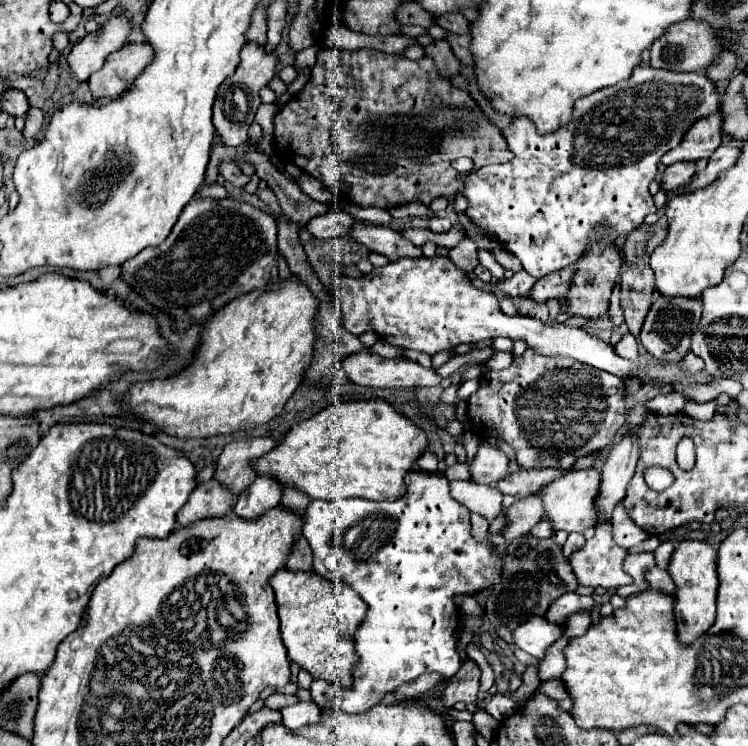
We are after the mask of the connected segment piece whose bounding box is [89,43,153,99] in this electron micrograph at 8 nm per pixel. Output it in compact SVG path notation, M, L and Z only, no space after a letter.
M147 43L123 45L123 49L111 53L105 59L105 65L89 77L89 89L93 97L95 99L119 97L151 59L153 49L149 49Z

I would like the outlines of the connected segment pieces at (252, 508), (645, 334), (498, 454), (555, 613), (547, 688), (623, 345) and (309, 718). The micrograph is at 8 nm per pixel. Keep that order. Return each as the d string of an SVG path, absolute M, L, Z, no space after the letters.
M257 477L251 487L237 499L233 511L237 517L245 519L245 521L253 521L257 517L261 517L267 509L273 509L279 505L281 501L281 485L269 477Z
M659 295L645 317L639 339L653 357L657 357L661 361L681 361L685 357L685 353L689 351L691 335L693 335L693 329L699 325L699 319L701 319L701 301L699 299Z
M483 439L479 445L479 451L475 455L475 459L469 463L469 473L471 473L471 481L475 483L497 483L501 477L507 477L507 469L509 469L509 459L501 449L493 449L489 447Z
M565 593L557 601L553 601L553 605L549 605L549 609L545 613L545 619L549 623L561 625L569 615L573 615L577 611L583 611L583 609L589 609L589 605L591 605L589 597L581 597L577 593Z
M549 679L549 681L541 683L537 687L537 691L543 693L543 695L547 695L547 697L551 697L551 699L555 699L555 701L561 701L561 699L567 699L569 697L567 691L565 691L565 687L563 687L563 683L557 681L557 679Z
M625 333L625 335L623 335L623 339L615 345L615 353L617 353L619 357L625 357L625 359L633 361L633 363L639 363L637 341L635 341L635 337L633 337L631 333Z
M307 701L307 703L295 703L295 705L281 709L281 715L283 715L285 727L299 729L303 725L317 723L321 719L321 709L313 701Z

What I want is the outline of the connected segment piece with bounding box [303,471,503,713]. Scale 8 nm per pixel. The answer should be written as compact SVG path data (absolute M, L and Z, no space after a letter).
M409 471L405 477L405 495L397 501L367 501L367 499L343 499L343 501L309 501L307 509L305 509L305 523L303 523L303 535L307 537L311 549L313 549L313 571L333 583L347 583L349 587L353 587L359 597L367 603L367 615L363 619L363 623L359 625L359 629L355 631L355 653L359 657L357 665L353 667L353 685L349 689L339 689L337 695L343 701L337 701L337 697L331 701L331 707L337 707L345 713L365 713L367 709L371 709L373 705L377 705L377 701L381 701L387 693L393 693L393 689L397 689L399 685L417 679L423 673L439 673L443 679L453 677L459 667L461 667L461 657L455 649L455 627L457 627L457 607L453 603L455 595L473 595L477 591L481 591L483 587L491 587L499 581L501 577L501 563L503 557L495 555L495 549L483 541L475 541L471 537L471 523L469 523L469 509L465 509L461 503L457 503L451 495L449 495L449 479L441 473L427 473L427 471Z

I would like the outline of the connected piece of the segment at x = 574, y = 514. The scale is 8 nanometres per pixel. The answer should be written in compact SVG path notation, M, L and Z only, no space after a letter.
M589 467L589 469L569 471L567 475L557 477L557 481L545 485L545 489L541 489L539 495L545 501L545 517L551 521L551 529L553 531L565 529L567 533L571 533L571 531L583 533L585 527L595 527L597 525L595 497L597 497L599 483L601 483L601 473L593 467Z

